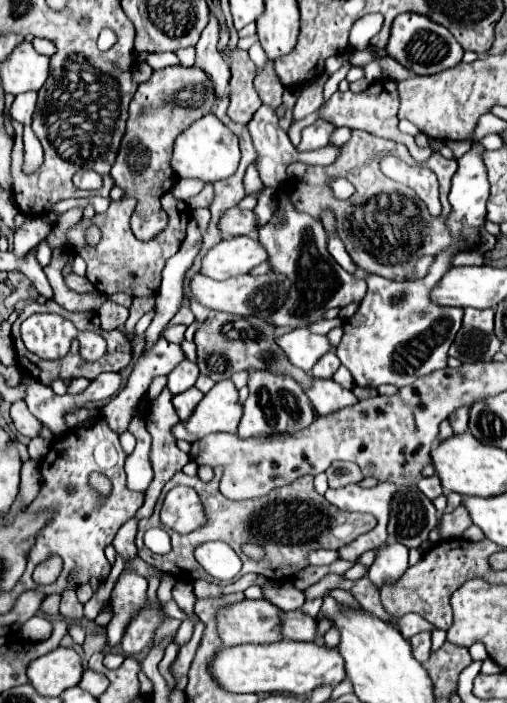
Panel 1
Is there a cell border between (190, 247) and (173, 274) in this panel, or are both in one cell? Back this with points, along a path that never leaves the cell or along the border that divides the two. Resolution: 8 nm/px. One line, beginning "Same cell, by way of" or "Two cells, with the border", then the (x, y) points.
Same cell, by way of (181, 261)

